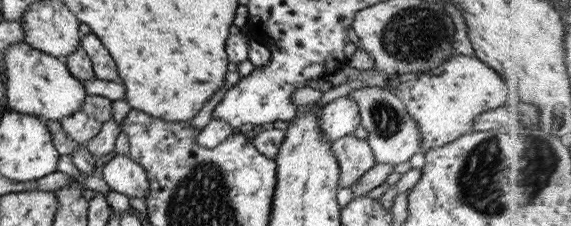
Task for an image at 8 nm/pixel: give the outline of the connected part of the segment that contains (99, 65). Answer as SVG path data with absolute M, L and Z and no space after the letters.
M92 32L80 37L79 45L81 45L81 48L86 52L91 61L94 78L121 83L114 60Z

